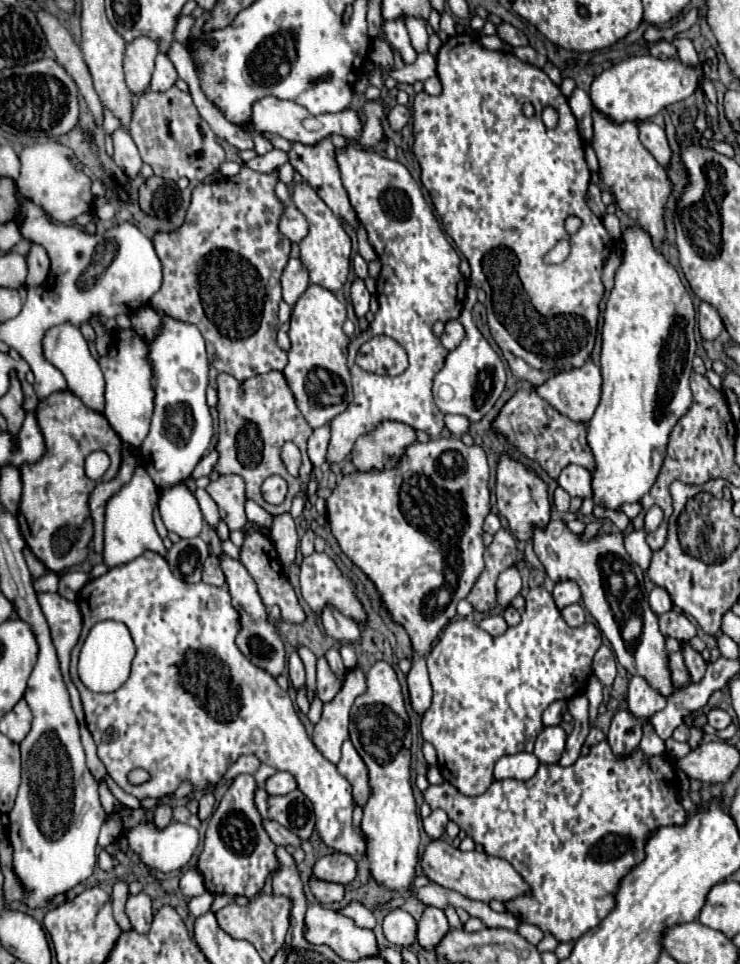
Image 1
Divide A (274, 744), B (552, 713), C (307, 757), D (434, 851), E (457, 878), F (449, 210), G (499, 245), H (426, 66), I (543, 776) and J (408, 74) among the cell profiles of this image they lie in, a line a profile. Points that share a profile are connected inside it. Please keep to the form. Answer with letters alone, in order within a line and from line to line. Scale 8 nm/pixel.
A C
B
D E
F G
H J
I

